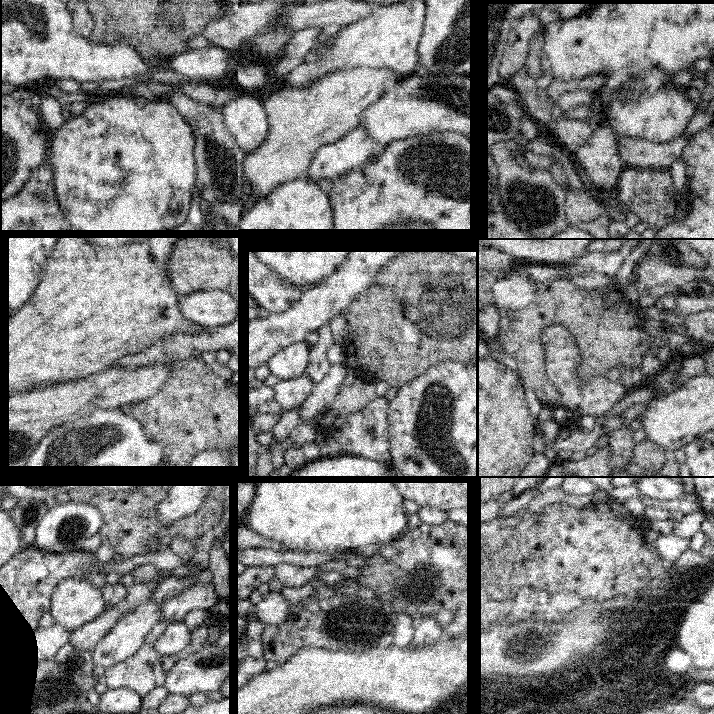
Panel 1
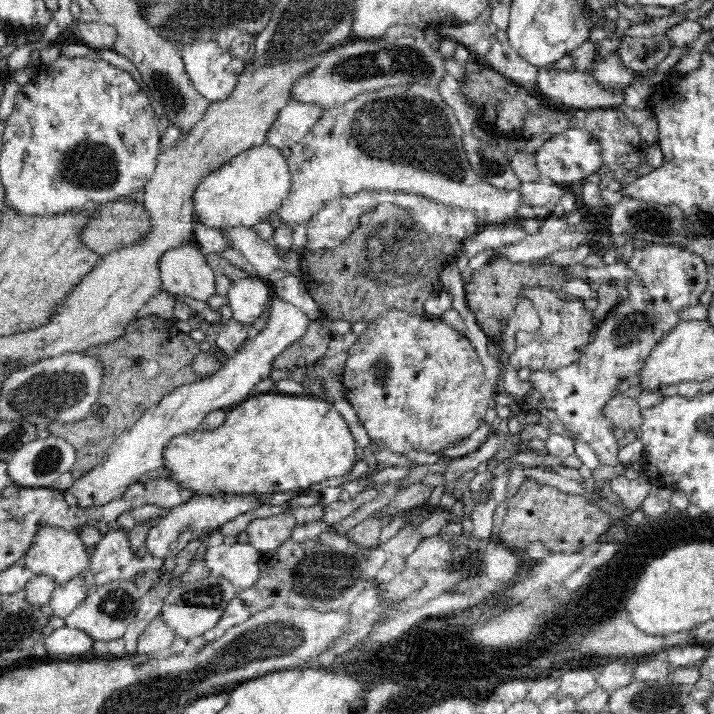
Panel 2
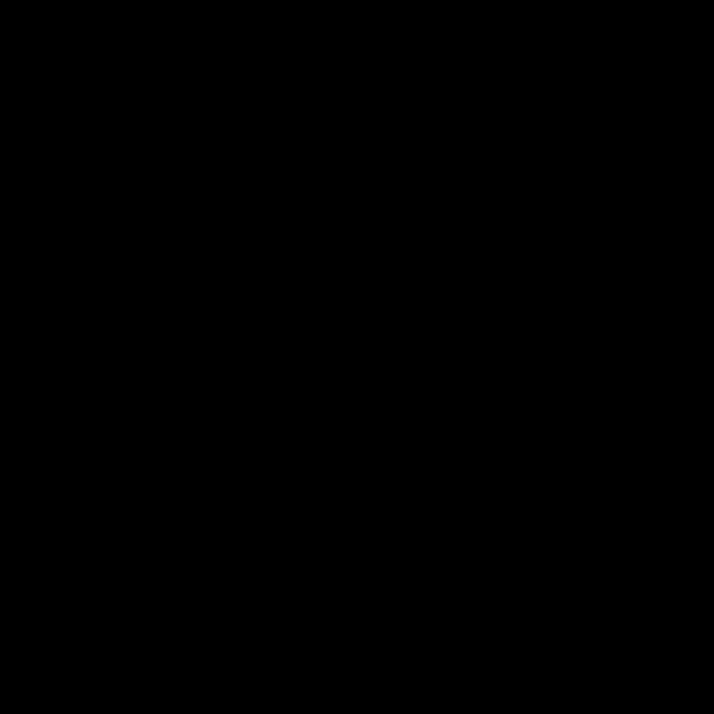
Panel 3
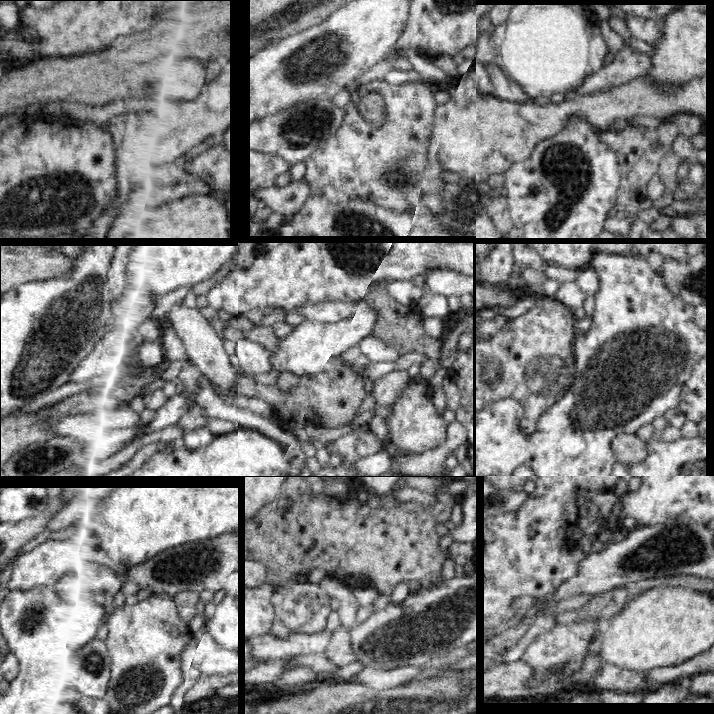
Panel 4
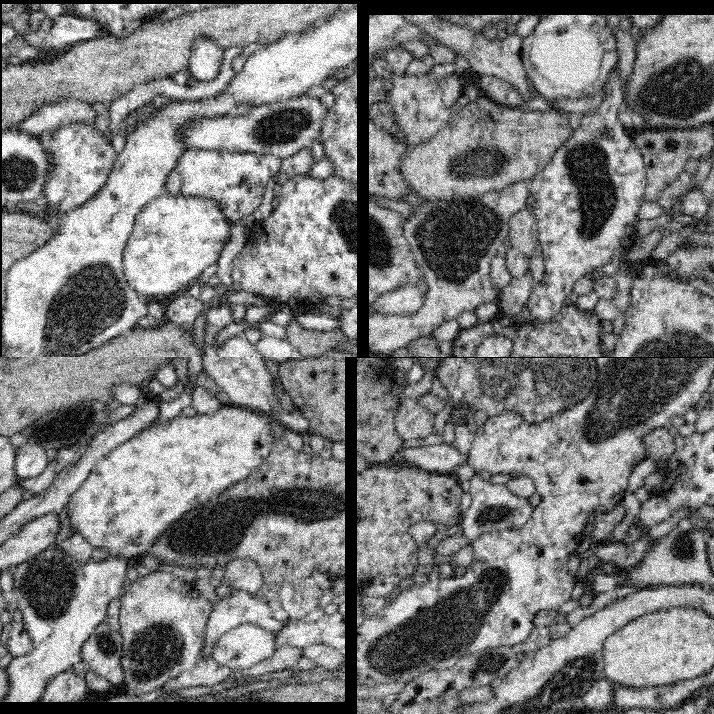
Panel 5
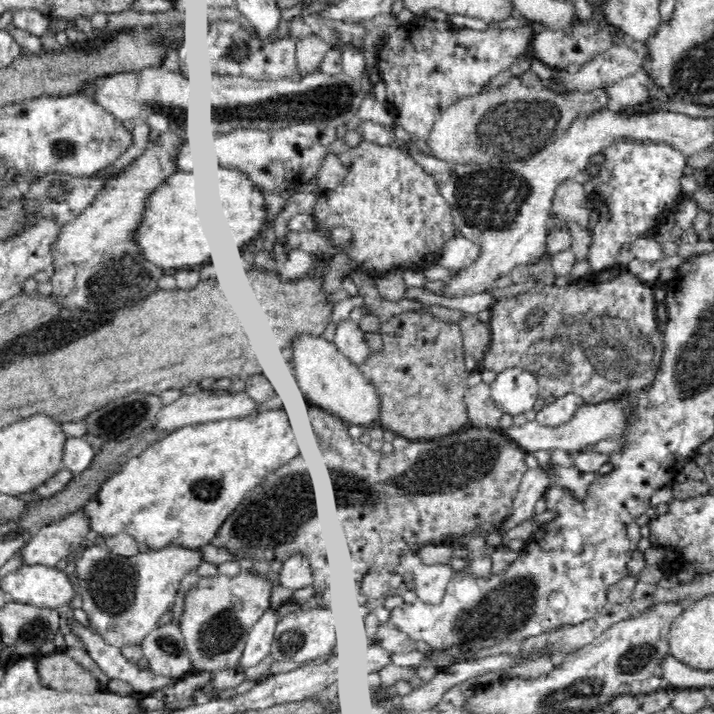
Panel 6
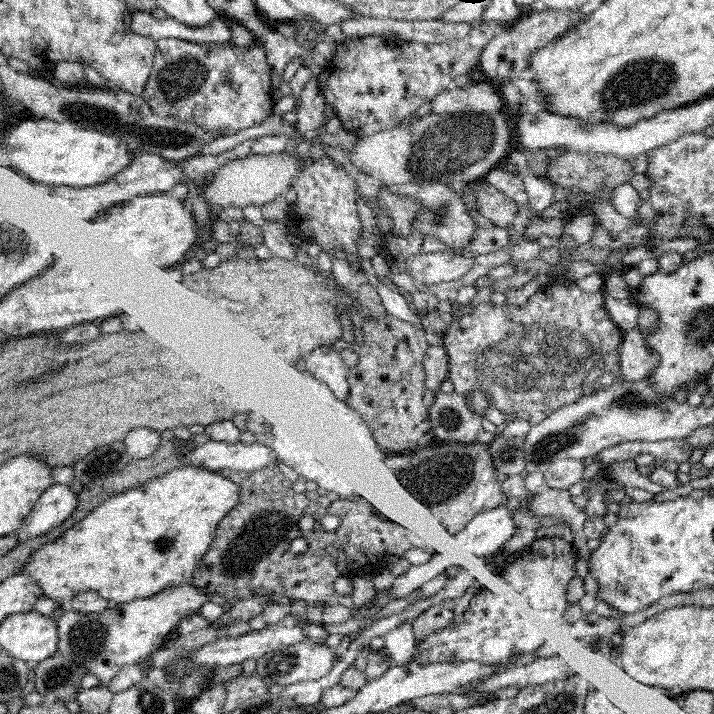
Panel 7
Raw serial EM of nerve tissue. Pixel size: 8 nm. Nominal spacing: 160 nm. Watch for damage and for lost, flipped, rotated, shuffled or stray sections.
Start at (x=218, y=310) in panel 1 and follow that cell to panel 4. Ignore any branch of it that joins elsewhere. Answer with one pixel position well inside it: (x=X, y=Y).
(x=204, y=348)

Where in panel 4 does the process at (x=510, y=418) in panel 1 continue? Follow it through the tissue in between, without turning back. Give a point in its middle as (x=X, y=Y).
(x=415, y=426)

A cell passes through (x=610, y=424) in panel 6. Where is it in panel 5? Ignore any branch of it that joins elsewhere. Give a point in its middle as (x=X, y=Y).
(x=438, y=458)

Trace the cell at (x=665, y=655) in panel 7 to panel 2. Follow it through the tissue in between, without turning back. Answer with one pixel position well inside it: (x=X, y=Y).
(x=691, y=584)

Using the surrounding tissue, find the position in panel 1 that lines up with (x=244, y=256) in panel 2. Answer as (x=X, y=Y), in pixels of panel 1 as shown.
(x=293, y=322)

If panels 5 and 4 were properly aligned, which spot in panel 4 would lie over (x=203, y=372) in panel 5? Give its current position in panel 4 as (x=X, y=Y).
(x=202, y=404)

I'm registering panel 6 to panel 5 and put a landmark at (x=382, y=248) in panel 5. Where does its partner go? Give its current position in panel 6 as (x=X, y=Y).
(x=430, y=206)

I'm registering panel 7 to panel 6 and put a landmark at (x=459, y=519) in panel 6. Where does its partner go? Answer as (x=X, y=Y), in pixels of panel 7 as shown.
(x=409, y=550)

